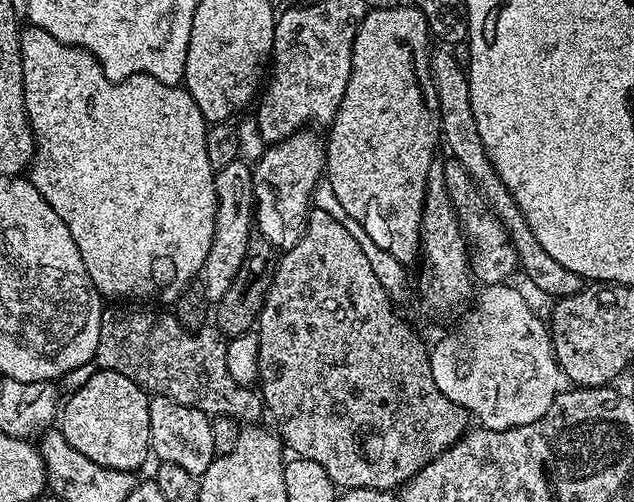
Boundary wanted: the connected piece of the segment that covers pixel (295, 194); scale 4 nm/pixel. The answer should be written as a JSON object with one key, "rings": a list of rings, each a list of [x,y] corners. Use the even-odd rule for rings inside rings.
{"rings":[[[302,130],[278,144],[268,145],[260,153],[253,168],[254,181],[263,180],[275,184],[268,190],[267,196],[277,202],[277,208],[301,208],[301,212],[293,212],[293,220],[297,220],[297,216],[308,217],[315,186],[323,180],[327,144],[313,132],[316,131]]]}

